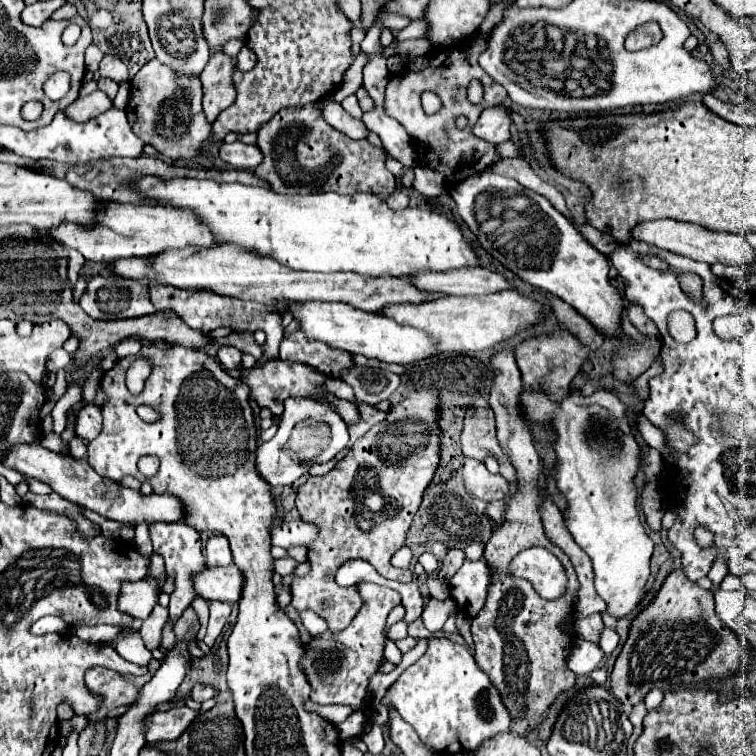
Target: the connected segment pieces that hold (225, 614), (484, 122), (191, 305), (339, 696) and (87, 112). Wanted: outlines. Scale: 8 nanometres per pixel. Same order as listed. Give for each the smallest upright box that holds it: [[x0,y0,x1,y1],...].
[[203,601,231,647],[473,105,513,145],[149,283,283,359],[301,583,401,709],[67,89,113,121]]

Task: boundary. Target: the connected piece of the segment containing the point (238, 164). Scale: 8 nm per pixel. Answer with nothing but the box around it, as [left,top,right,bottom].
[219,141,263,171]

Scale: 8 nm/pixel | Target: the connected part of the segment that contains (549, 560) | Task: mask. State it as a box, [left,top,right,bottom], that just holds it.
[509,549,567,599]

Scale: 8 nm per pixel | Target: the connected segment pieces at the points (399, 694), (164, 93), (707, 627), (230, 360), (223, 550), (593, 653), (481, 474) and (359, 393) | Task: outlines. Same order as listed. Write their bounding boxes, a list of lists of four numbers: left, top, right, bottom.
[[383,637,513,755],[127,59,213,159],[611,569,751,705],[217,347,241,371],[205,535,233,567],[567,639,605,675],[463,457,509,503],[339,365,401,405]]

